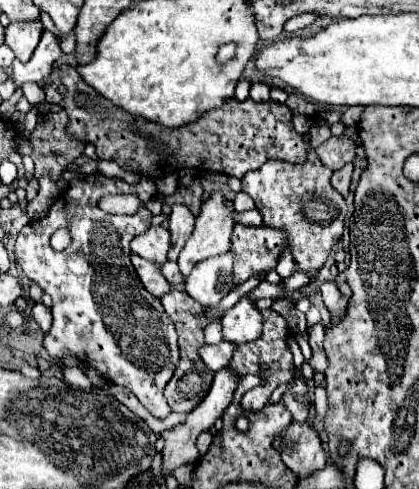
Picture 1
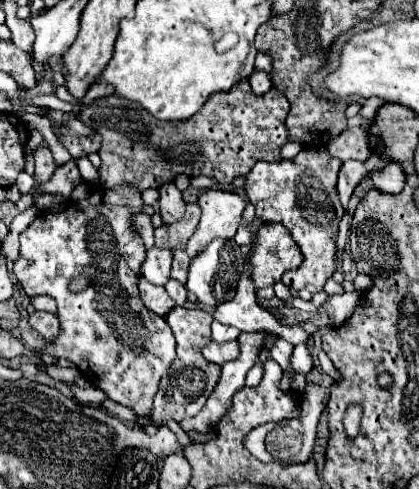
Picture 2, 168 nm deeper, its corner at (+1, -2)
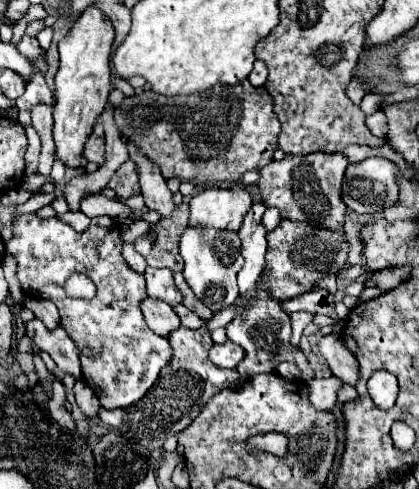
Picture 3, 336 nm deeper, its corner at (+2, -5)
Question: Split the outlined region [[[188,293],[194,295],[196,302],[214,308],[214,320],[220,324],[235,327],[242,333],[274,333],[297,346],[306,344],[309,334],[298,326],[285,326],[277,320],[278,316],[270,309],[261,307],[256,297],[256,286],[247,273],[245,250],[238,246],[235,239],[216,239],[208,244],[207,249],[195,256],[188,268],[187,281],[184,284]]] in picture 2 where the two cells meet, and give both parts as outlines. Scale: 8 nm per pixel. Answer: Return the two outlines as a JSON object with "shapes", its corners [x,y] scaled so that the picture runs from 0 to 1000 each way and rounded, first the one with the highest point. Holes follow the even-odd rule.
{"shapes":[[[[516,489],[496,499],[492,511],[458,530],[439,583],[449,599],[463,603],[468,618],[494,626],[494,630],[516,630],[520,622],[532,622],[532,618],[558,609],[570,571],[578,571],[578,562],[587,556],[589,538],[582,507],[568,503],[561,489]]],[[[587,556],[578,562],[578,571],[570,571],[558,609],[511,630],[511,654],[525,663],[561,669],[578,681],[654,681],[699,708],[735,699],[740,685],[728,673],[711,667],[680,667],[675,658],[666,658],[652,634],[616,622],[618,613],[609,599],[611,585]]]]}

